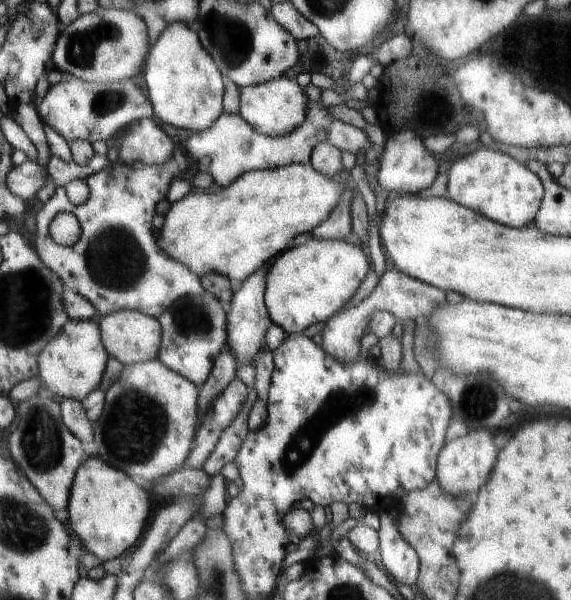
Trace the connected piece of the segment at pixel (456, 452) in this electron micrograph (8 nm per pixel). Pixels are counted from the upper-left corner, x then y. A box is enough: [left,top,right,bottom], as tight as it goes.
[436,429,498,500]

